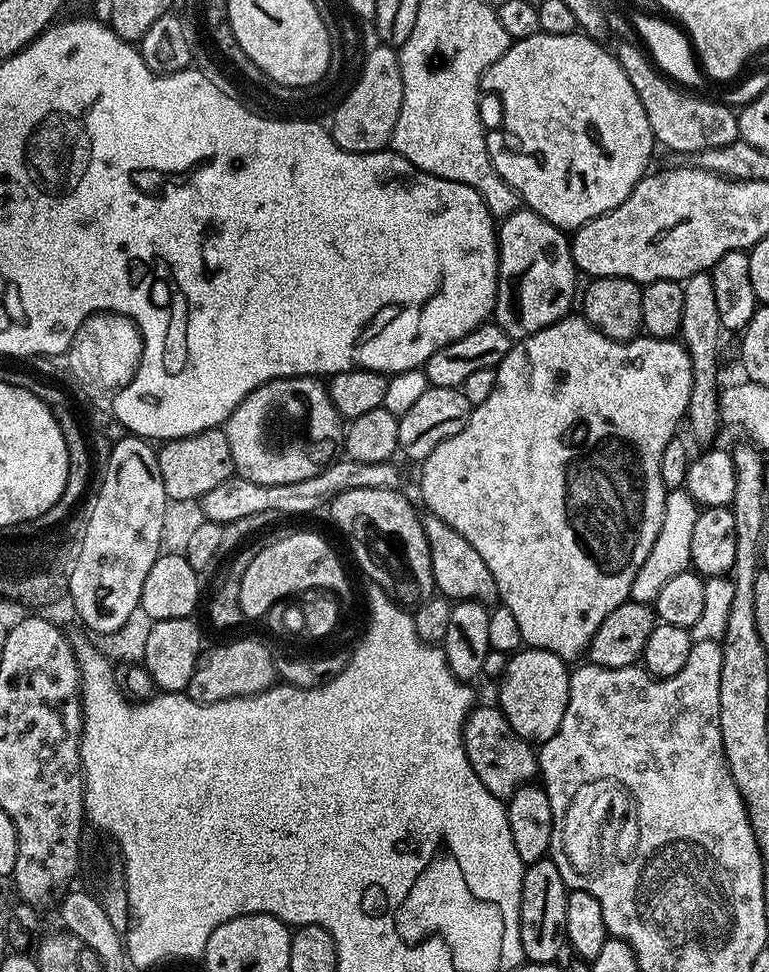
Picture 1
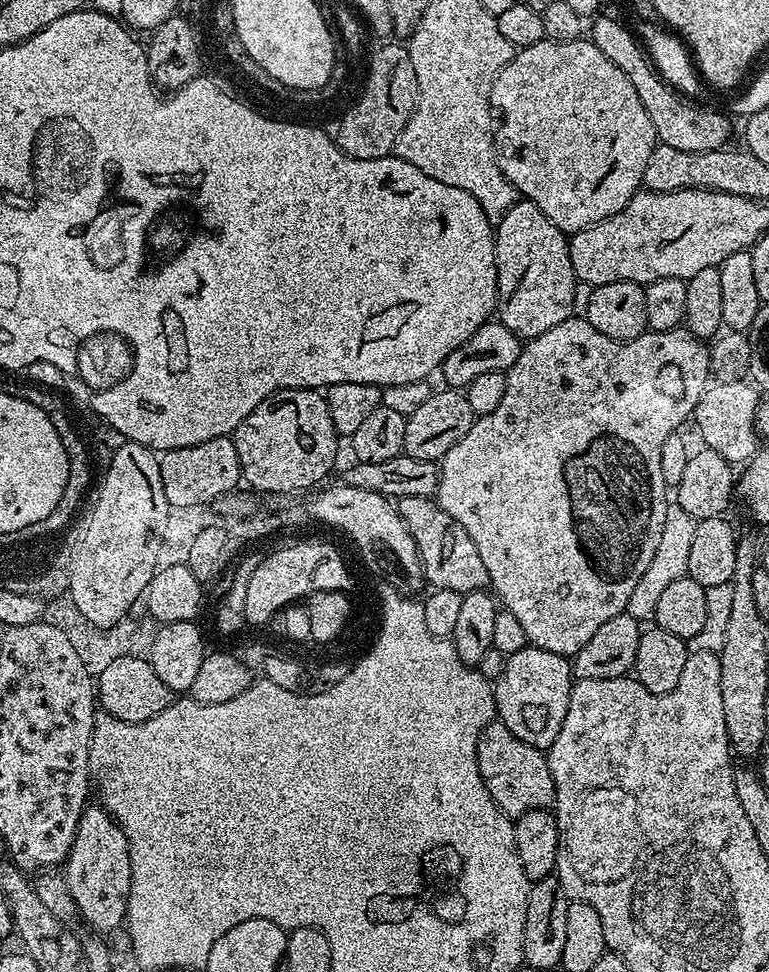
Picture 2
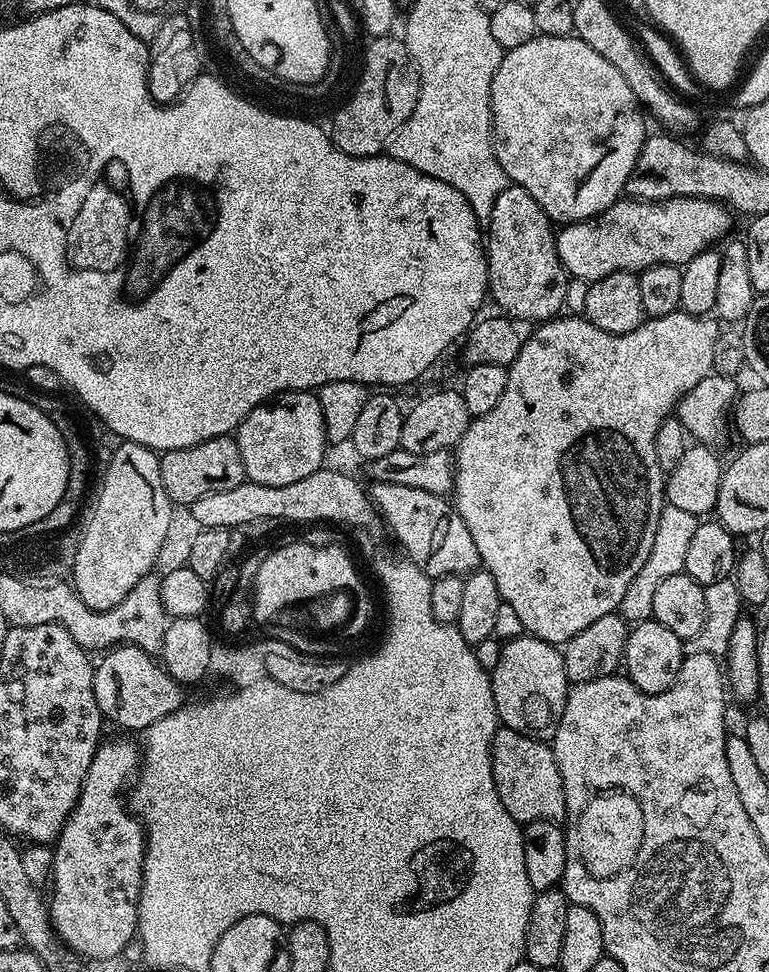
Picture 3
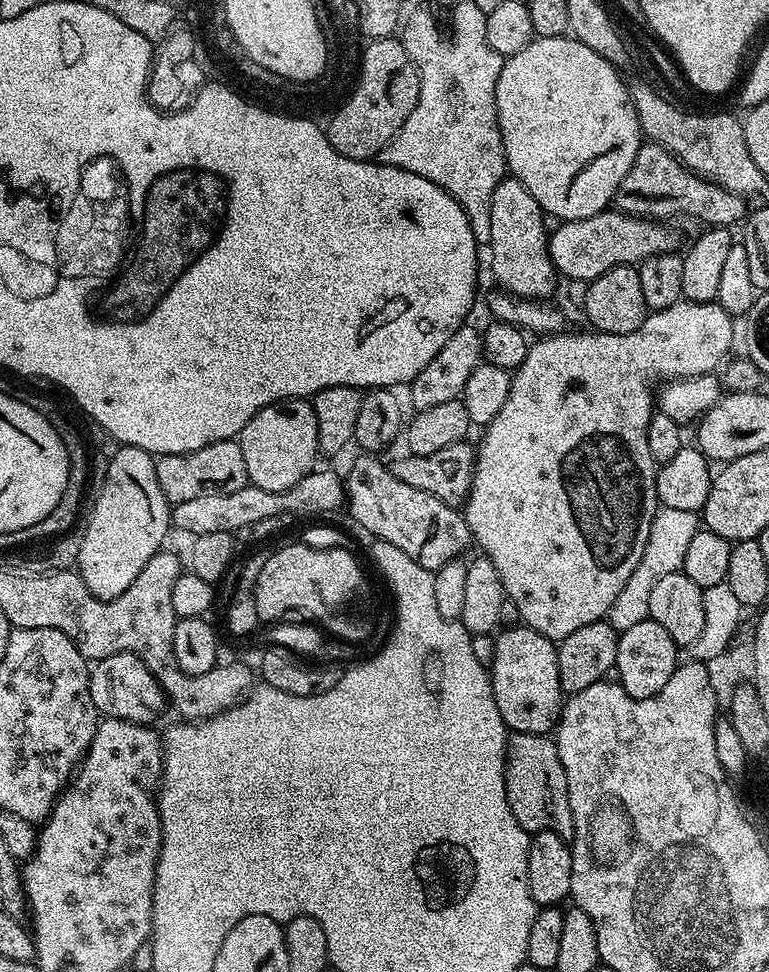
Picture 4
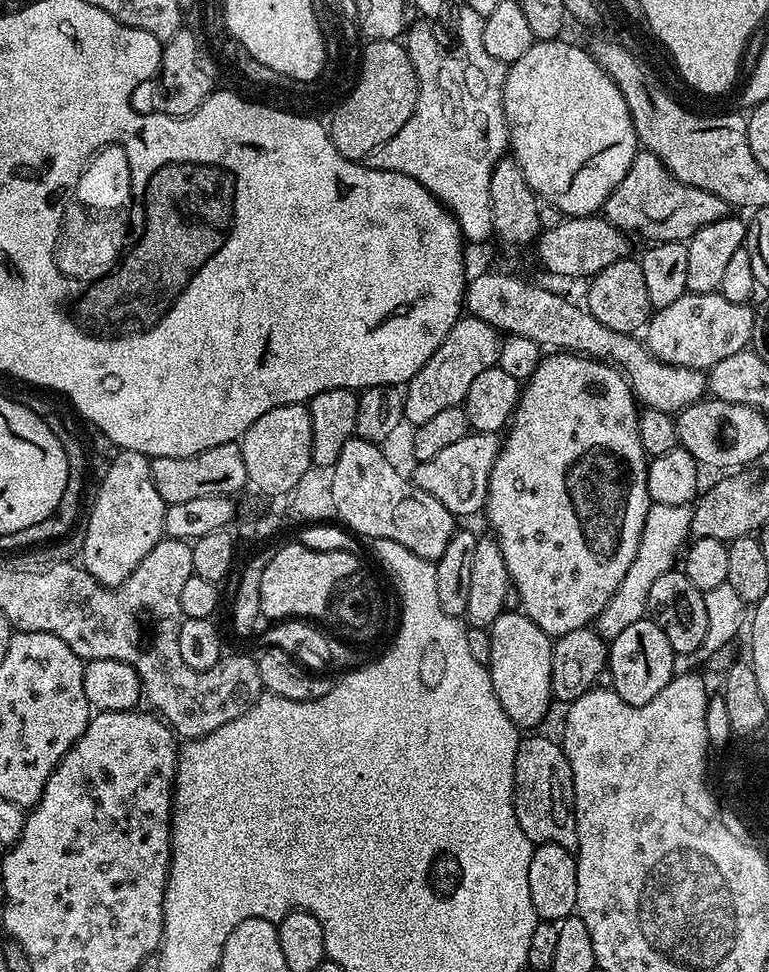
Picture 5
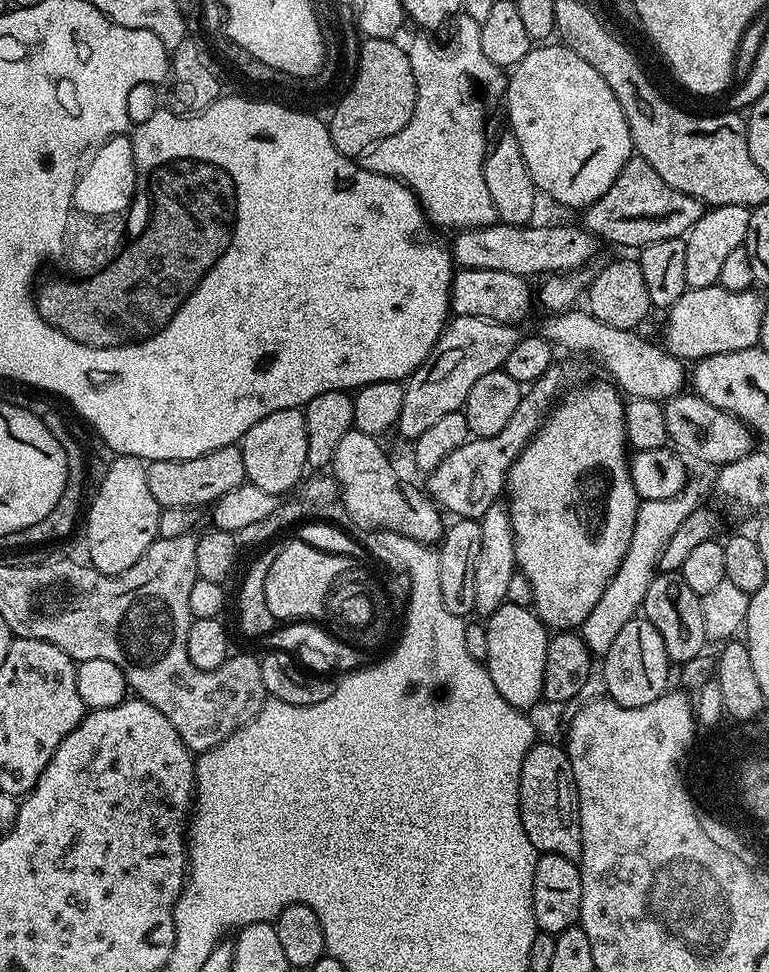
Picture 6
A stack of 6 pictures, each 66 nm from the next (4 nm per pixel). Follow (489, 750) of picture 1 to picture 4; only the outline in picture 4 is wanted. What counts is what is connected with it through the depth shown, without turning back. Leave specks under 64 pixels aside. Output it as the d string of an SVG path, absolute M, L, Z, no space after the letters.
M512 732L508 737L508 750L504 757L506 798L514 818L529 834L557 832L565 838L572 835L570 801L567 798L566 770L558 758L555 739L525 732Z

